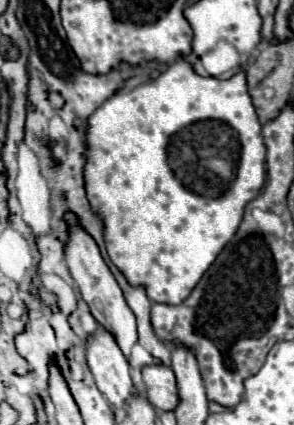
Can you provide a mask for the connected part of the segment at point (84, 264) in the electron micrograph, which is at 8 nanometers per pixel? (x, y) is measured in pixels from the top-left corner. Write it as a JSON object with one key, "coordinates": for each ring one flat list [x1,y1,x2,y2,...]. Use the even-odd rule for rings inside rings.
{"coordinates":[[65,212,63,220,67,222,67,228,69,228,69,240,65,244,65,260,67,260,67,266,69,266,69,272,71,272,73,280,77,282,77,286,81,290,81,296,87,302,93,318,113,334,119,348,129,358,131,346,137,342,135,316,133,316,131,308,125,304,125,298,123,298,123,292,121,292,117,280,113,278,111,270,103,262,103,258,99,254,99,246,95,244,91,234,81,226,79,218,73,212]]}

